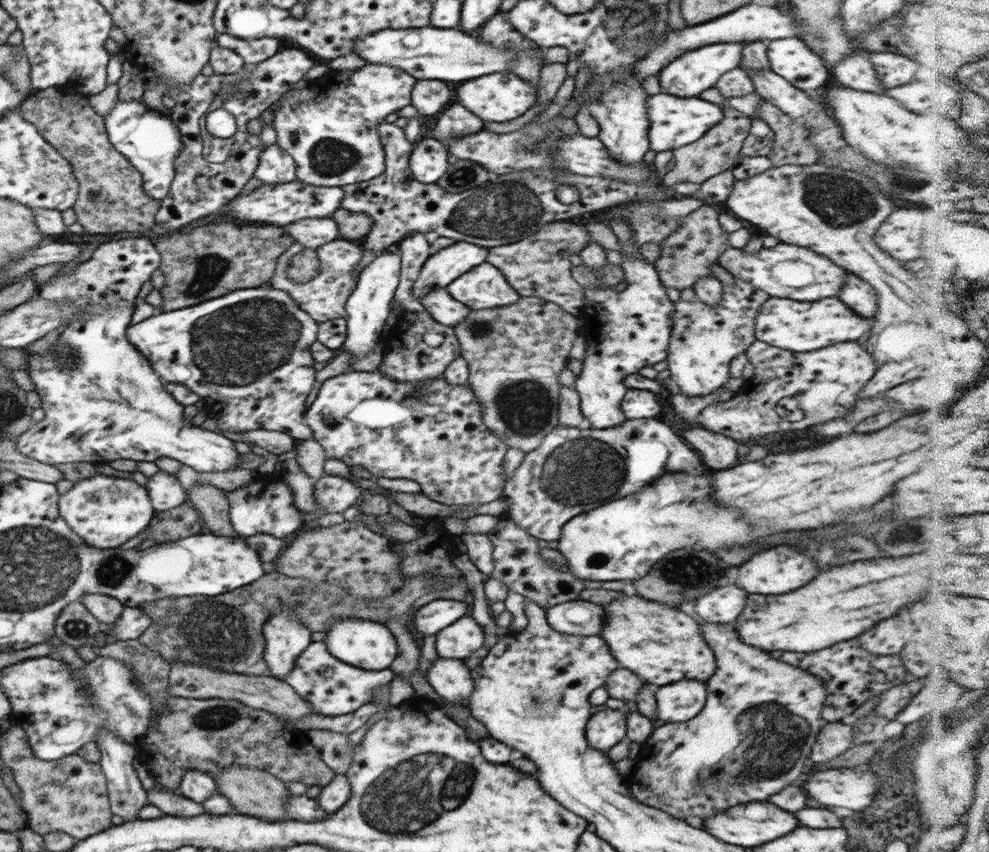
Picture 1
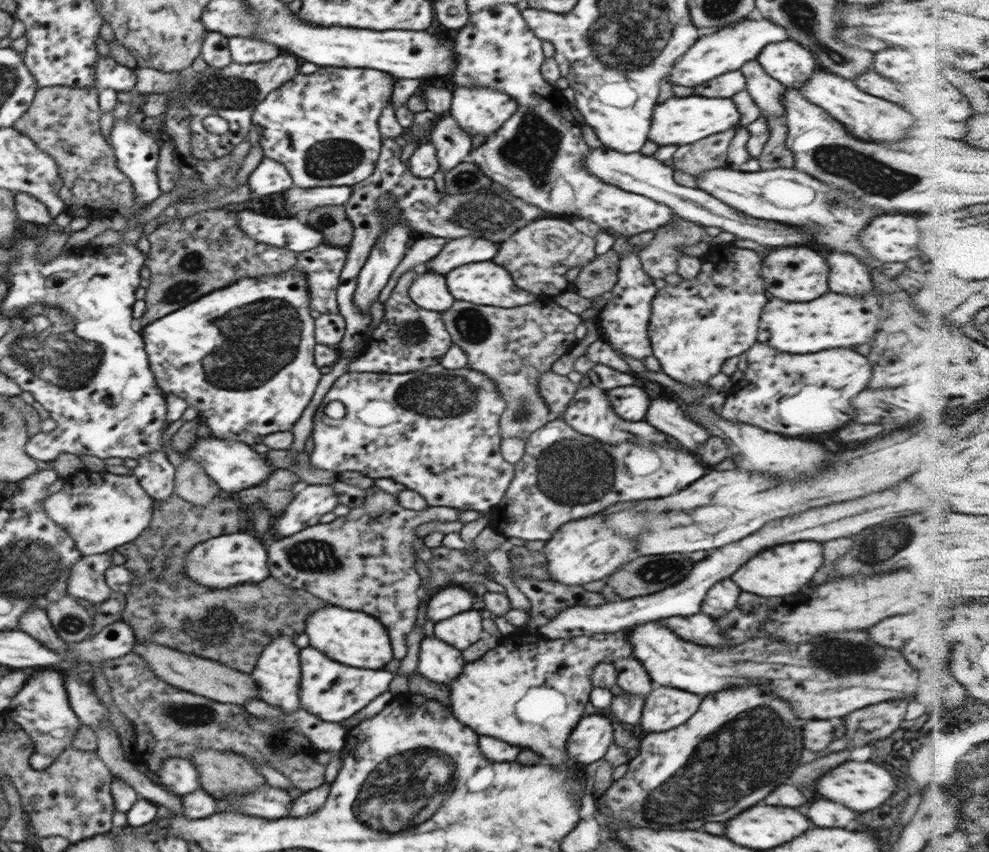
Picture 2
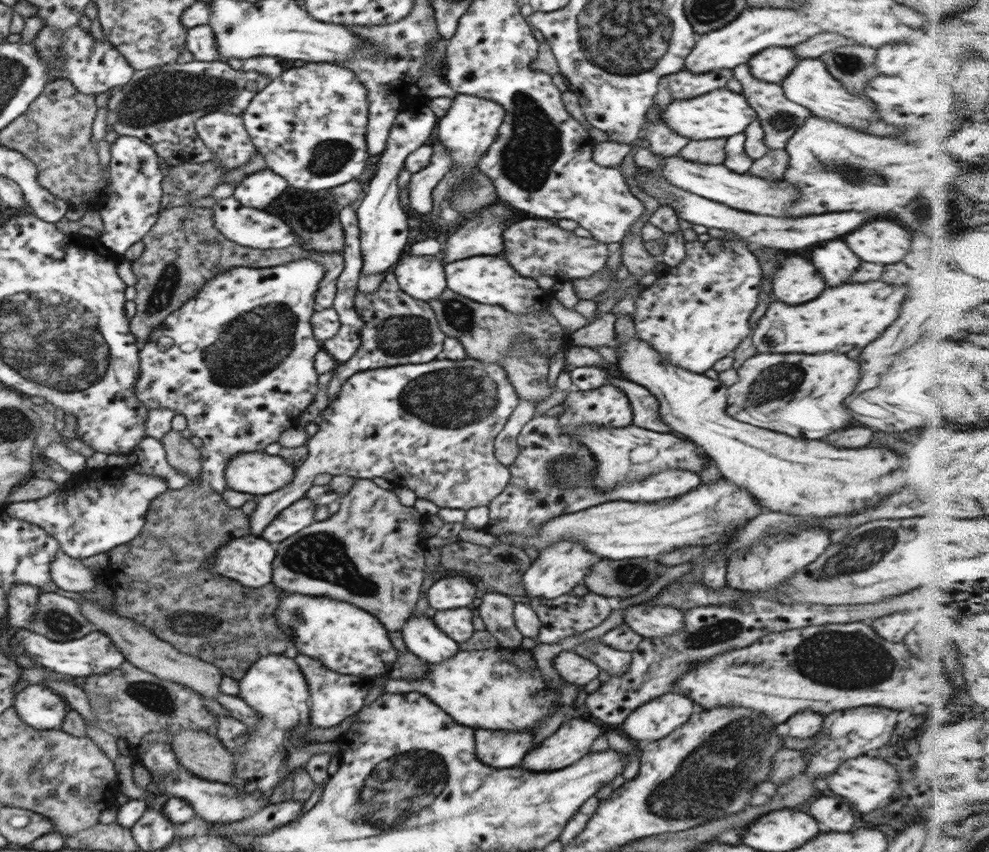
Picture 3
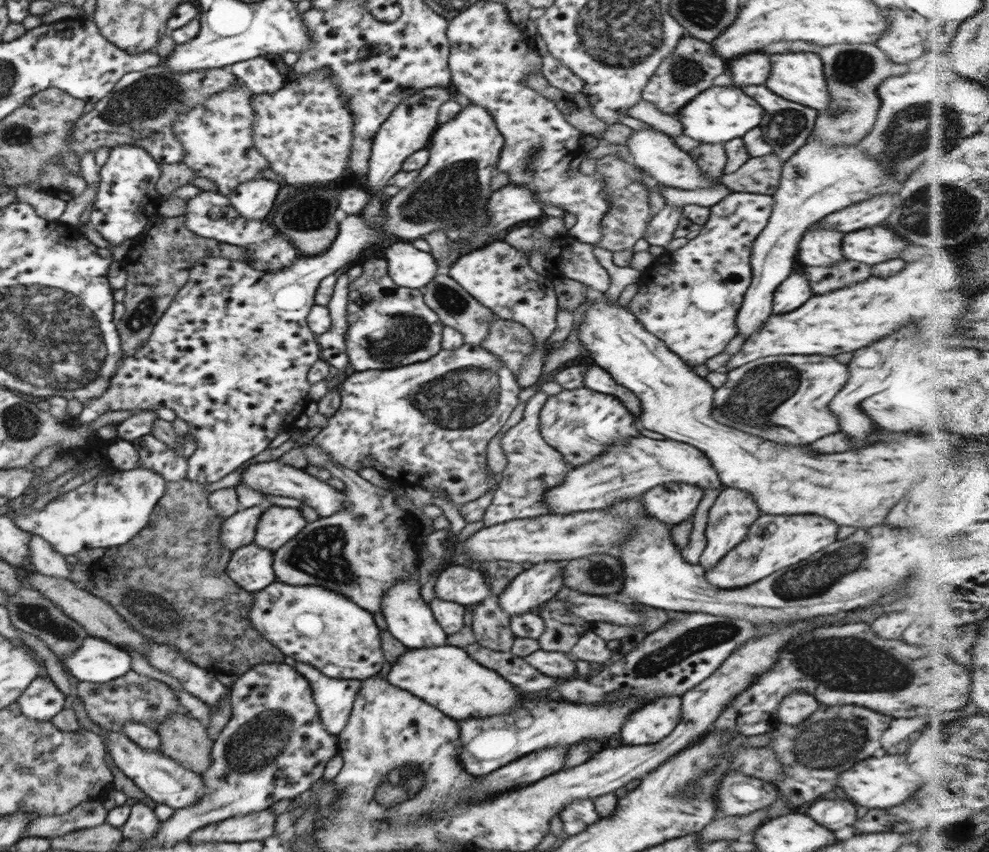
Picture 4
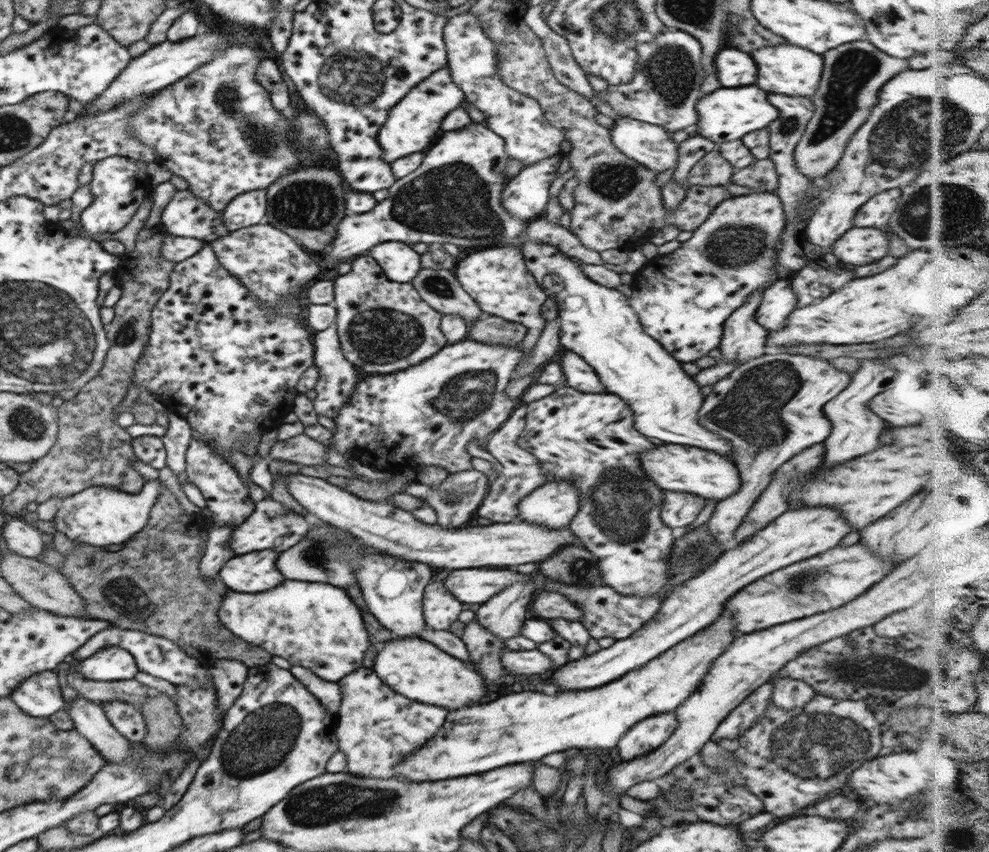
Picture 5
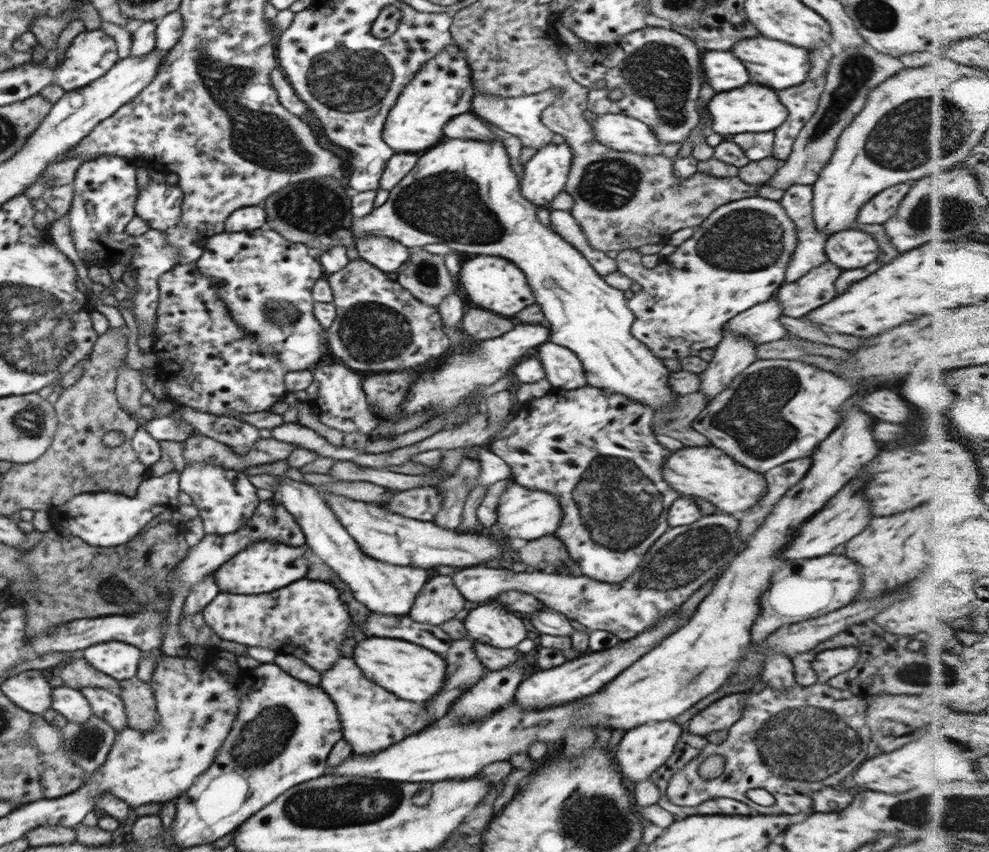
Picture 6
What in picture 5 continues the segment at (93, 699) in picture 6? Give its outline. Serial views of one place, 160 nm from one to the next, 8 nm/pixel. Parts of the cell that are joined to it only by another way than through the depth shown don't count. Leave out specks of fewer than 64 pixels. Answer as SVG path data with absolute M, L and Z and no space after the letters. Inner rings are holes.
M122 701L103 704L108 720L131 742L143 742L146 725L138 707Z

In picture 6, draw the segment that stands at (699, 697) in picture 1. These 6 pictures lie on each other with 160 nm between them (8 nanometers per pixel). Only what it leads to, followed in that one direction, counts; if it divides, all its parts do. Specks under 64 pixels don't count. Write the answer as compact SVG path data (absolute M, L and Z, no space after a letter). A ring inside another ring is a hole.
M673 719L654 723L646 723L626 732L618 744L617 764L619 774L633 783L650 779L655 770L661 768L674 752L685 727L675 723Z

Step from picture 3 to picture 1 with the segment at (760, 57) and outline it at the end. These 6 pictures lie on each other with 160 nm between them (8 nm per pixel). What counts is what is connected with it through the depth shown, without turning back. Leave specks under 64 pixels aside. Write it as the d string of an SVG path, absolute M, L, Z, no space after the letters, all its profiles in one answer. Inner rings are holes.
M801 38L776 39L767 45L770 69L792 86L811 92L831 80L828 65Z

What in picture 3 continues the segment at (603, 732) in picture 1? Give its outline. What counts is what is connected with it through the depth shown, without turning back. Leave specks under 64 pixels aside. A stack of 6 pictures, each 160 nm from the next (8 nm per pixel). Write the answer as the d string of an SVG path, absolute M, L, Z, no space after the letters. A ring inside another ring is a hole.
M567 718L570 722L562 724L550 738L540 746L530 750L520 762L526 770L560 770L574 764L579 758L590 753L590 746L600 736L600 726L583 718Z

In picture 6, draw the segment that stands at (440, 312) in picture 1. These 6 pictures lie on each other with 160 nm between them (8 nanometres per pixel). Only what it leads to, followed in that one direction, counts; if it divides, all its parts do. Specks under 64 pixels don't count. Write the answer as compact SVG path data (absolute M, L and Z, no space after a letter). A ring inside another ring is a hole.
M364 235L354 240L353 247L359 258L382 270L384 273L395 272L409 258L411 248L385 236Z

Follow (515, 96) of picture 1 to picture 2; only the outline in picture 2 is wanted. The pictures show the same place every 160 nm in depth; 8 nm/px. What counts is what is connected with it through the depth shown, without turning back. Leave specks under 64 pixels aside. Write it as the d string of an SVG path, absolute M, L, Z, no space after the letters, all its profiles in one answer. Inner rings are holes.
M487 86L456 87L449 115L464 132L476 136L494 133L515 113L518 103L508 94Z

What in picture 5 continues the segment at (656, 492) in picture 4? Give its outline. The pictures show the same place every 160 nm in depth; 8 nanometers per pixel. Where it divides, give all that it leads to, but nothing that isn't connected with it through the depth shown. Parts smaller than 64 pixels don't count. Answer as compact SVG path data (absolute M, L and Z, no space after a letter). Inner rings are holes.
M664 491L661 508L662 522L671 529L680 532L692 524L707 500L686 492Z

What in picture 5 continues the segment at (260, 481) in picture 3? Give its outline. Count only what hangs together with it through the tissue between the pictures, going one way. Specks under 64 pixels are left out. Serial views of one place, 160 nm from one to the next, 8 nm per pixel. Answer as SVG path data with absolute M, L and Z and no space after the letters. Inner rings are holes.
M302 473L287 474L283 476L283 479L287 484L290 494L308 513L316 516L324 524L327 524L327 526L331 525L332 527L349 532L362 544L375 548L377 552L381 552L381 554L388 557L410 562L421 562L436 570L508 568L518 564L528 564L528 562L538 565L539 562L542 562L557 550L566 545L574 545L577 541L575 540L574 533L569 529L569 524L554 530L553 528L546 528L542 524L530 524L529 522L514 520L507 523L492 523L486 526L478 525L470 527L467 525L460 528L446 528L440 526L438 523L429 525L419 521L417 518L414 518L414 515L410 511L395 507L389 501L379 502L358 498L358 496L354 496L354 494L350 494L350 492L346 492L346 490L330 484L327 479L306 476L302 475Z

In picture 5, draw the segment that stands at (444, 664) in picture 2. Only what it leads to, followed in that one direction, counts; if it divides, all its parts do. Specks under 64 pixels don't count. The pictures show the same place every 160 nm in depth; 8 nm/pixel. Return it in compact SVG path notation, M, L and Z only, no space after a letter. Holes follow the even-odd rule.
M346 549L343 560L351 566L356 575L362 598L368 608L388 630L396 631L399 637L419 638L419 634L428 627L422 612L425 586L434 577L434 569L421 562L410 562L387 555L357 555L352 549Z

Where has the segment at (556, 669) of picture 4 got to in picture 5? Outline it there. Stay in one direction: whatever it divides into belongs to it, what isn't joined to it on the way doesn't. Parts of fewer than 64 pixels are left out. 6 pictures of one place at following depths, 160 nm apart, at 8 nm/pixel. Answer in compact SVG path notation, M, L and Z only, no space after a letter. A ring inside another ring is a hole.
M504 647L501 650L501 663L507 672L536 677L546 677L558 668L552 664L549 656L538 649L512 651Z

